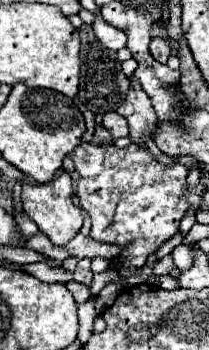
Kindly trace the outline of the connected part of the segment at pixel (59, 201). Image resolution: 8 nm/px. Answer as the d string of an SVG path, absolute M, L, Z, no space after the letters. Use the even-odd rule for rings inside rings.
M65 172L47 184L23 184L21 202L23 202L25 214L39 226L41 232L49 236L49 240L55 246L67 244L83 226L83 216L81 216L81 210L71 200L71 190L73 190L73 182L71 182L71 176Z

